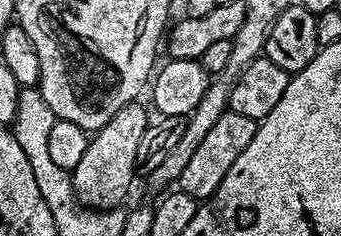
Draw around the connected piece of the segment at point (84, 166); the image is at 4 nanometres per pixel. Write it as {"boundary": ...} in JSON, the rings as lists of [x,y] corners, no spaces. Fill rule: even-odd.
{"boundary":[[[136,101],[117,109],[110,121],[88,138],[85,153],[71,172],[75,195],[83,206],[94,207],[97,211],[109,211],[118,208],[122,204],[119,202],[130,193],[131,182],[137,178],[137,145],[141,145],[141,137],[145,137],[149,122],[147,111],[141,104]]]}

